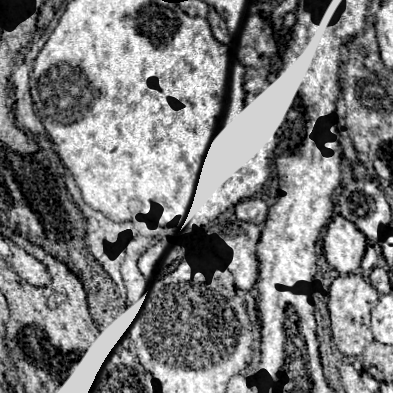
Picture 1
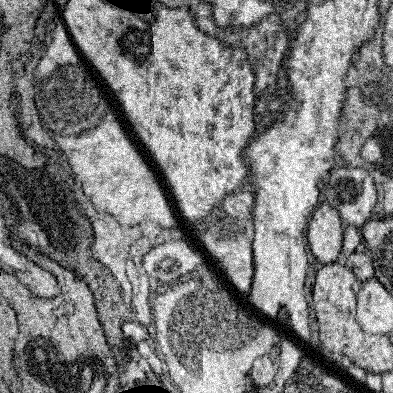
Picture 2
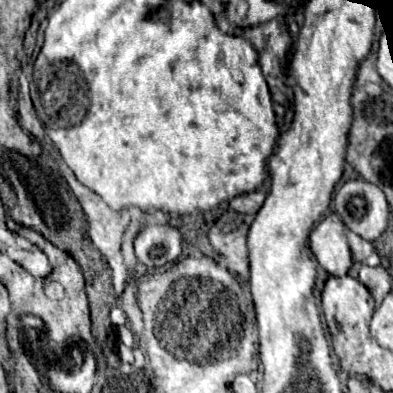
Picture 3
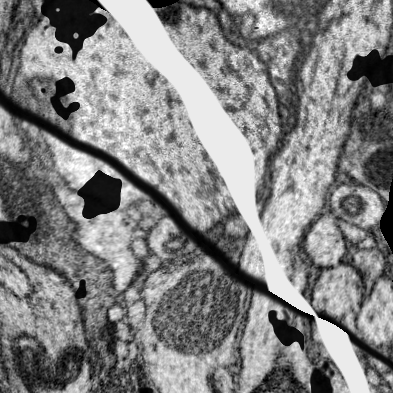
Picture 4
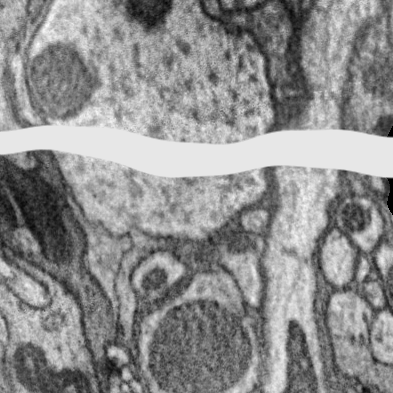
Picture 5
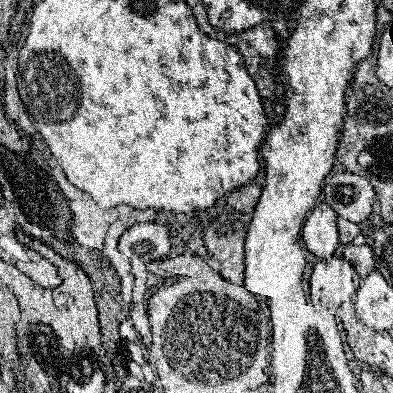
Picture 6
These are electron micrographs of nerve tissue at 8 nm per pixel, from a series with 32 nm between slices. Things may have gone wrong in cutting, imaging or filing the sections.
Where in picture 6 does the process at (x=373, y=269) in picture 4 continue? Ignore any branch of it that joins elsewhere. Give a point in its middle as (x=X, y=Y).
(x=362, y=258)

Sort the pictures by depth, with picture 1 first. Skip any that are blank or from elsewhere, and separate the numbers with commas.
1, 5, 2, 6, 3, 4

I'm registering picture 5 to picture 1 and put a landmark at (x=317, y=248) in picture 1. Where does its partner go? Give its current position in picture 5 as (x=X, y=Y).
(x=316, y=260)

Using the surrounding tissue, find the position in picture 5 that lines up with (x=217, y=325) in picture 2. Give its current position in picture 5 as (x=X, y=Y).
(x=199, y=371)

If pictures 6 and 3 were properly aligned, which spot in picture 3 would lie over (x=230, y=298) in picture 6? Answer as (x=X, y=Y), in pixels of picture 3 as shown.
(x=214, y=280)

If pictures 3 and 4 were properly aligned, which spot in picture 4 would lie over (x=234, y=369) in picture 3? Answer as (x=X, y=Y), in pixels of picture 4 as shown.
(x=215, y=362)

